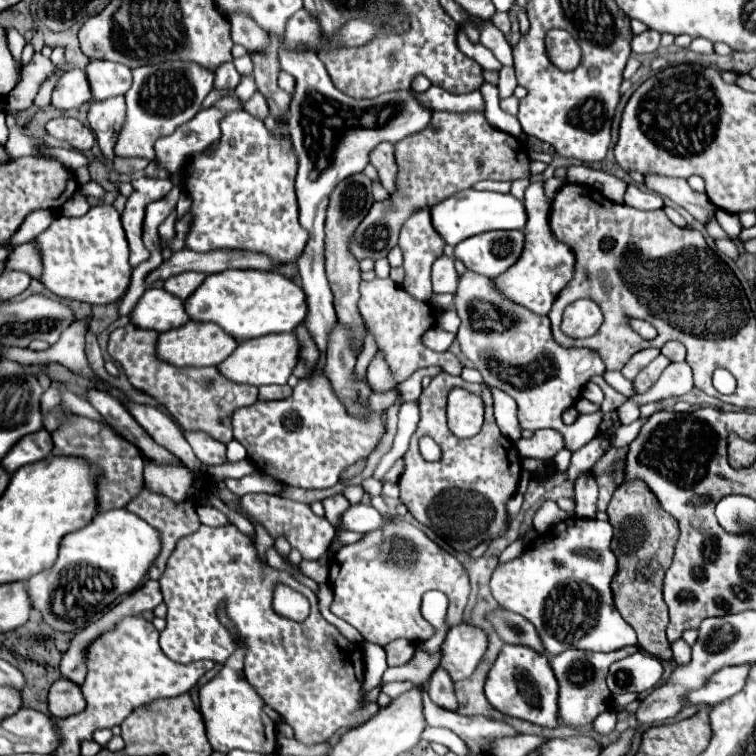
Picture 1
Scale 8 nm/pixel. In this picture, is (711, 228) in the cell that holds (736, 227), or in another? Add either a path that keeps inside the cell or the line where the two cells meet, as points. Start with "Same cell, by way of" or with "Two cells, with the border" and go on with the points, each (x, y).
Two cells, with the border (715, 213), (720, 226), (722, 226), (722, 229), (727, 233), (727, 236), (729, 236), (729, 238)

